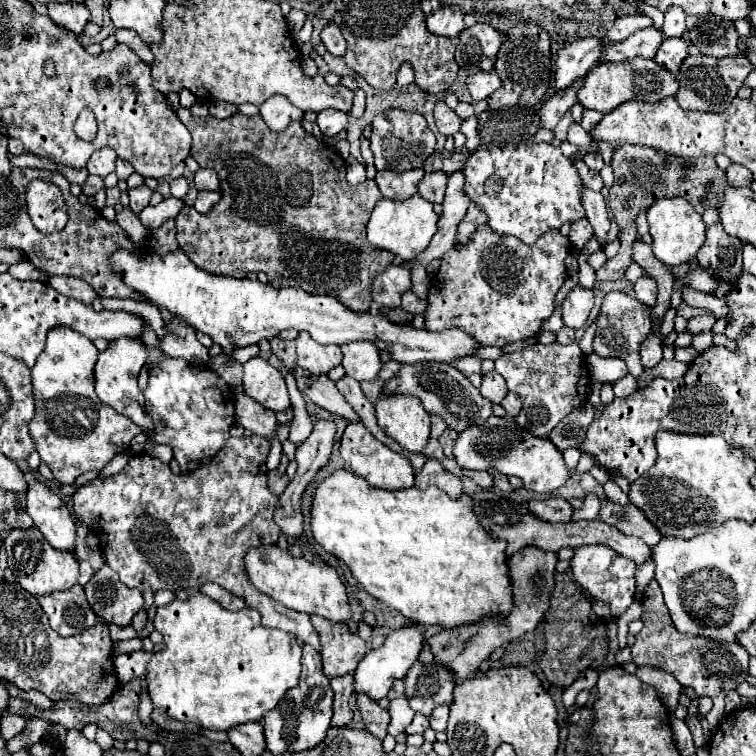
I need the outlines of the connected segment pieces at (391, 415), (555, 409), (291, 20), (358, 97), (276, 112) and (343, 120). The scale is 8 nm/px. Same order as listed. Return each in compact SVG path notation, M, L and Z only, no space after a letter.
M380 394L374 402L374 412L380 428L410 452L422 452L430 438L430 416L408 394Z
M576 342L562 346L554 344L534 344L524 346L514 354L498 356L496 360L498 374L504 376L508 390L514 390L522 398L522 412L516 418L520 428L526 428L534 436L546 438L550 430L570 414L578 404L586 400L588 394L588 370L584 366L582 352Z
M292 9L287 16L287 24L292 33L299 32L307 19L306 14L297 9Z
M358 88L356 92L354 92L354 106L352 106L352 110L350 110L350 114L354 116L354 118L362 118L362 114L364 114L364 92Z
M272 96L260 106L260 116L274 132L282 132L290 122L302 120L304 112L298 110L296 106L292 106L292 102L288 102L288 98Z
M324 110L324 112L318 112L318 120L316 122L320 126L322 136L332 138L338 132L346 130L346 126L348 126L348 114L340 112L340 110Z

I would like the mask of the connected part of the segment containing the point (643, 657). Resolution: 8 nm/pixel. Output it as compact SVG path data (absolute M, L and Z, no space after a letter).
M652 580L642 594L642 622L644 628L636 634L636 642L632 644L632 660L636 666L654 666L662 668L676 676L676 680L684 688L694 688L698 696L710 696L714 700L712 712L706 716L710 726L718 726L724 718L724 698L730 690L736 690L740 682L748 676L748 660L750 654L738 642L716 642L712 638L696 638L694 634L680 634L672 626L672 618L664 604L660 586Z

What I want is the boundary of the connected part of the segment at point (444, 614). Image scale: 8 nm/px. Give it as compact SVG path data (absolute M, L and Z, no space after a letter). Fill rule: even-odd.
M336 470L314 494L312 532L322 548L346 562L354 578L374 598L386 602L414 624L458 628L464 624L476 624L488 616L504 620L514 606L506 544L480 526L472 508L474 502L468 494L450 498L436 486L428 490L406 488L388 492L372 488L364 478L350 470Z

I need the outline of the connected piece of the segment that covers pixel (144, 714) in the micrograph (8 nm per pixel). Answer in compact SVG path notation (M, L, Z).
M142 690L142 694L140 694L140 720L144 722L152 722L150 720L150 714L152 714L152 702L150 702L150 696L148 696L148 690Z

